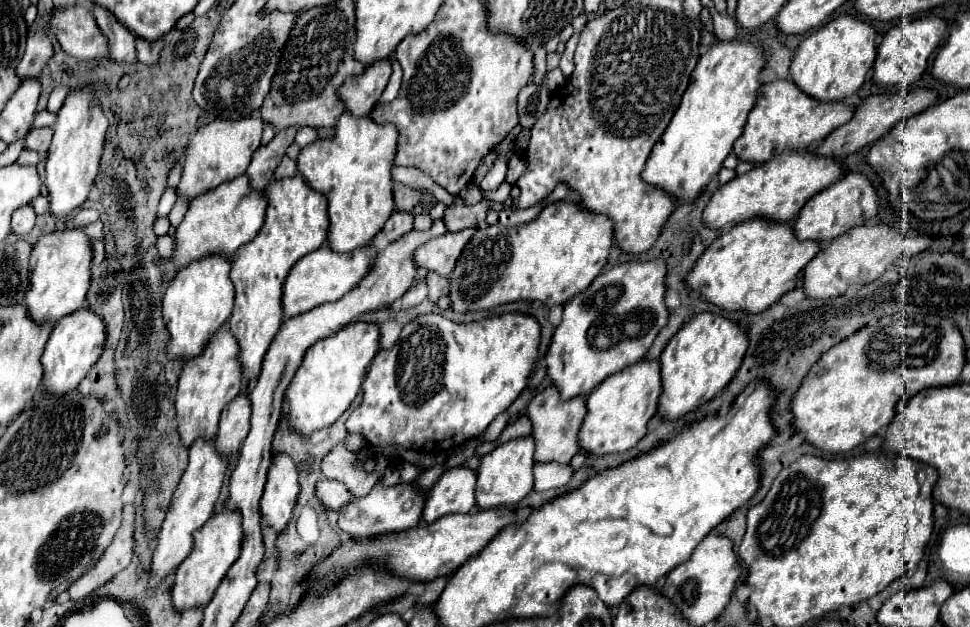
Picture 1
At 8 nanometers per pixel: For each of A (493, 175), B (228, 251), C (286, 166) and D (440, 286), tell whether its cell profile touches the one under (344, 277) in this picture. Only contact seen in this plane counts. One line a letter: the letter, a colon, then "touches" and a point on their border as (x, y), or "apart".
A: apart
B: apart
C: apart
D: apart

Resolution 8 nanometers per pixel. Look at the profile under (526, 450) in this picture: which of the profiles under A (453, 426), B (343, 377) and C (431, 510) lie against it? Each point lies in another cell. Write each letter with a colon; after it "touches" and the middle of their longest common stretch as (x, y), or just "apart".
A: apart
B: apart
C: touches (475, 488)

